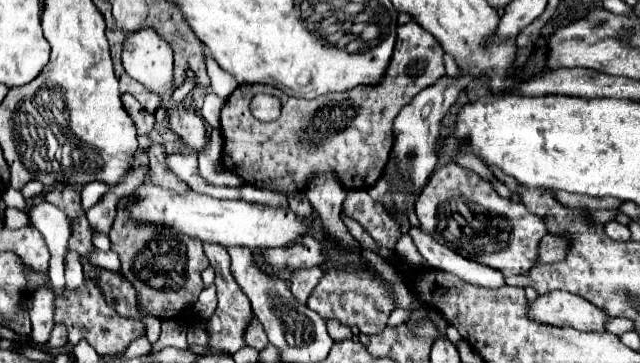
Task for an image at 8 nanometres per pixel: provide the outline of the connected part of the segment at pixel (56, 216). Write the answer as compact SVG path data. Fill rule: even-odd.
M41 200L37 202L31 212L29 212L29 218L31 218L31 226L35 226L47 248L49 248L49 254L51 254L51 260L49 260L49 278L51 278L51 284L55 288L63 288L65 286L65 276L63 276L63 256L67 252L67 240L71 238L71 218L55 208L53 204Z

